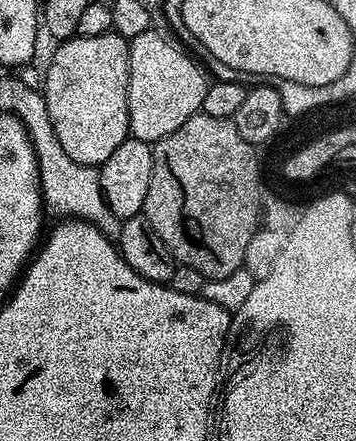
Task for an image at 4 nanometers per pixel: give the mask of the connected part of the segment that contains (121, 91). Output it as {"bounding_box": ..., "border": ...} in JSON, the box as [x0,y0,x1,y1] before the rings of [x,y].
{"bounding_box":[41,31,129,167],"border":[[[114,31],[101,35],[89,35],[88,37],[73,36],[68,37],[66,41],[60,41],[54,46],[55,54],[51,57],[51,62],[47,65],[47,78],[41,84],[41,92],[45,99],[45,107],[49,113],[49,123],[53,125],[53,132],[57,135],[61,148],[64,149],[65,155],[69,155],[69,159],[73,159],[82,165],[94,165],[102,167],[105,159],[109,159],[109,155],[113,155],[113,151],[117,151],[117,147],[121,147],[121,143],[126,141],[129,136],[129,107],[127,106],[127,88],[129,87],[129,41],[128,38],[122,37]]]}

